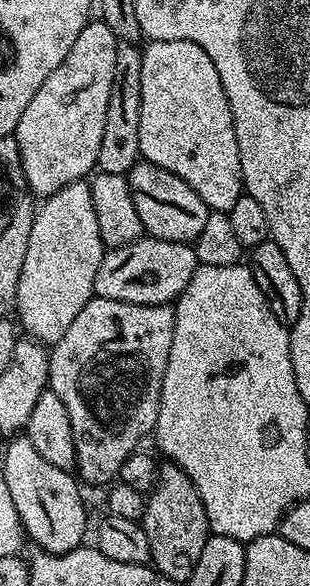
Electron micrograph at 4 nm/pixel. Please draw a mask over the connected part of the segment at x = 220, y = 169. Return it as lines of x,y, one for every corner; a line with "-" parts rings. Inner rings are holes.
153,40
146,45
148,48
138,57
141,62
141,82
139,83
139,93
141,94
141,114
139,115
139,155
148,164
156,164
181,178
205,202
208,209
213,212
230,212
233,202
245,194
243,187
243,175
241,174
241,154
237,150
237,134
233,126
231,117
231,107
227,101
225,90
221,86
221,74
217,74
217,66
213,66
213,58
201,50
191,40

